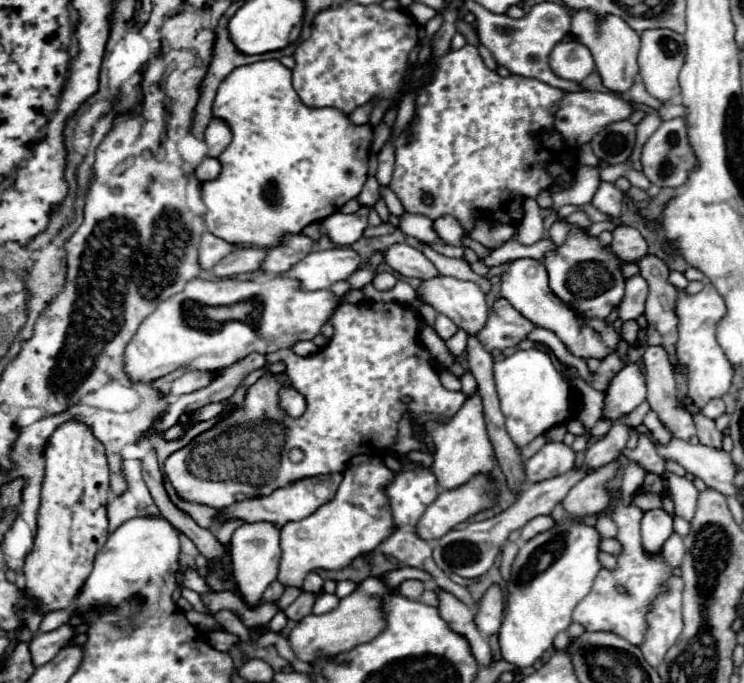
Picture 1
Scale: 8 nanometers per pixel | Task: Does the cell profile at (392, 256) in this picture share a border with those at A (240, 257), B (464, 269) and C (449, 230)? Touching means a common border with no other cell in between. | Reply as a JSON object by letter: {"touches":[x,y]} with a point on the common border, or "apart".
{"A":"apart","B":{"touches":[430,260]},"C":"apart"}

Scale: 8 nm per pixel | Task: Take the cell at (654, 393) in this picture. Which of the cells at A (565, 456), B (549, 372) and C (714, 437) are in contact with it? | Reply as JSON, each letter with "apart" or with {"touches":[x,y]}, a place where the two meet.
{"A":"apart","B":"apart","C":{"touches":[692,419]}}

